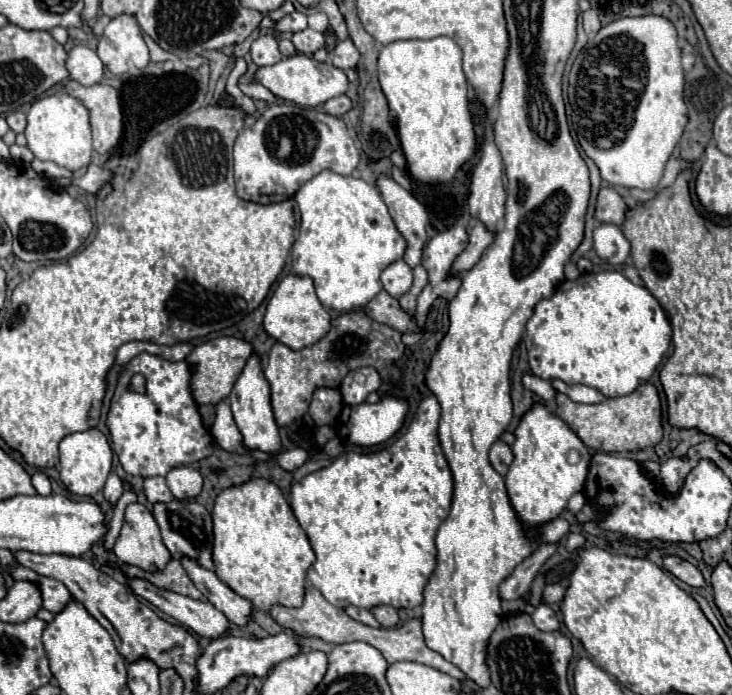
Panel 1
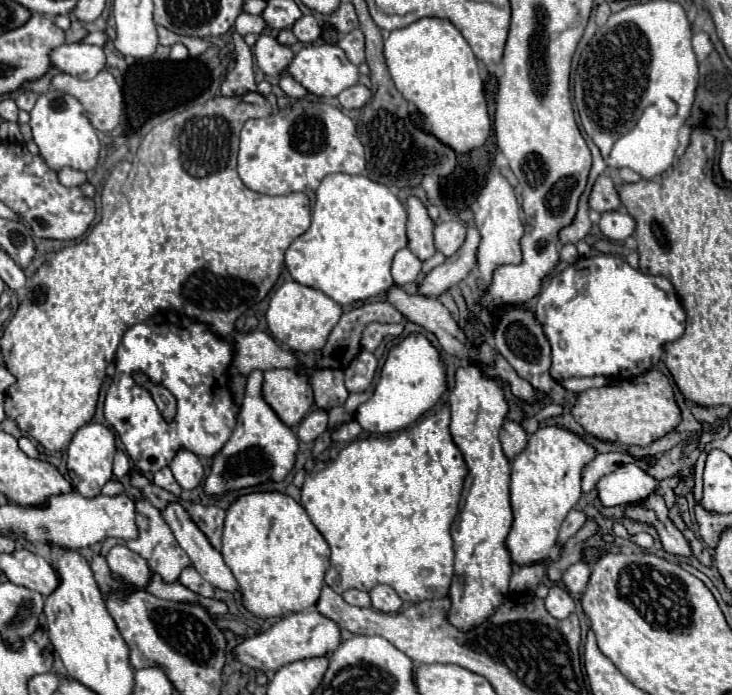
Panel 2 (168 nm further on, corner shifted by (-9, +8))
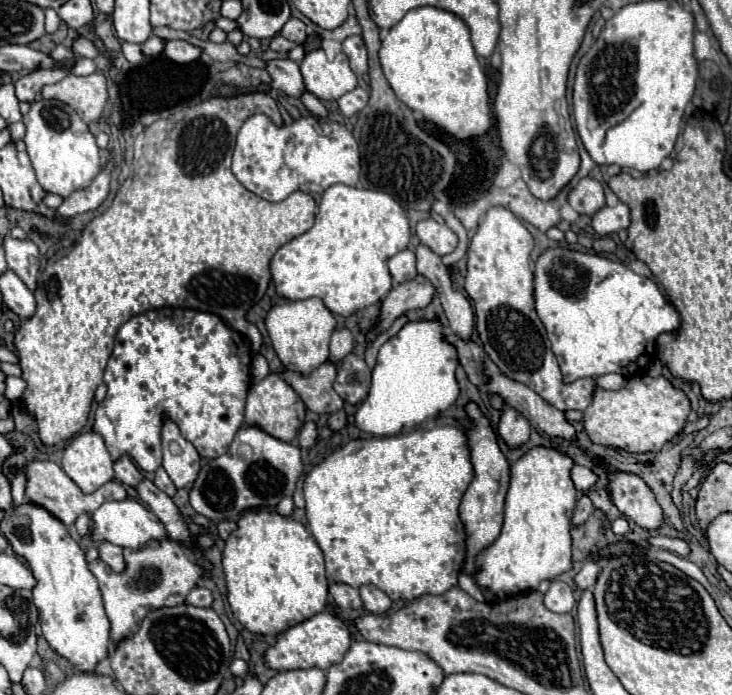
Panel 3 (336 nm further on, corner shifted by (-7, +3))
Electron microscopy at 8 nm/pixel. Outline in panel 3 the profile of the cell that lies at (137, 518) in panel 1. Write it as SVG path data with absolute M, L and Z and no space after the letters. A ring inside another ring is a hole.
M163 540L157 542L157 546L145 546L141 550L123 550L125 558L125 572L97 572L97 560L89 564L89 570L99 582L99 590L103 594L103 604L107 618L111 622L111 642L117 646L125 638L131 638L135 630L139 630L145 614L149 610L157 610L161 606L179 606L185 602L189 590L197 586L199 578L203 576L203 570L199 564L193 562L189 552L173 542Z

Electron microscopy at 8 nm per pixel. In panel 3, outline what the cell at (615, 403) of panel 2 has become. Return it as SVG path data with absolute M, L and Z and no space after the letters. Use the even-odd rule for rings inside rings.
M635 376L621 390L609 392L603 388L595 388L593 402L585 410L585 430L595 444L615 446L627 452L659 452L665 444L669 444L687 422L691 412L691 402L685 392L677 390L667 378L651 378L651 376Z

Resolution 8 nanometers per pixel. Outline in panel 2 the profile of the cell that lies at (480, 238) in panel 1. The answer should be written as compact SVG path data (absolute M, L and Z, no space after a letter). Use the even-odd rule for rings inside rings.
M469 227L467 241L461 245L461 249L453 257L449 257L443 265L435 267L429 275L423 277L419 285L419 293L427 297L439 297L451 285L463 281L475 267L477 249L479 249L479 231L475 227Z

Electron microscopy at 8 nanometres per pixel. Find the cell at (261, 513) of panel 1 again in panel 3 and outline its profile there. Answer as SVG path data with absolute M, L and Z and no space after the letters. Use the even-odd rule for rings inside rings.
M247 512L239 518L237 530L225 542L223 550L223 572L227 582L227 600L233 616L253 634L277 636L297 622L305 622L313 614L327 608L329 592L325 578L323 554L315 538L303 524L293 518L283 518L277 512Z

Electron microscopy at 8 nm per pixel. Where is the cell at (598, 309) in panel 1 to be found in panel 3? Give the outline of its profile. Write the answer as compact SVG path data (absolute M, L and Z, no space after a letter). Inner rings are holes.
M557 246L557 248L547 248L545 252L539 254L533 276L535 276L535 308L537 308L537 314L539 314L545 330L547 330L547 336L549 336L551 346L553 346L553 354L559 360L559 366L561 366L561 372L563 372L563 380L565 382L575 382L575 380L585 378L585 376L597 378L597 376L609 374L609 372L623 374L623 372L627 372L627 368L635 368L637 366L637 360L643 360L645 362L643 366L647 366L647 362L651 360L651 354L649 354L647 348L651 348L655 344L655 340L657 340L657 336L661 332L675 332L679 328L679 324L681 324L679 314L665 300L665 296L661 294L661 290L657 288L657 284L653 280L649 280L649 278L643 278L643 276L635 274L631 268L623 266L618 260L609 260L609 258L597 256L597 254L585 254L585 252L577 252L577 250L569 250L569 248Z

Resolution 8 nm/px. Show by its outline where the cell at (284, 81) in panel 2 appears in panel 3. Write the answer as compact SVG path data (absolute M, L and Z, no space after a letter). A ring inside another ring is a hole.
M303 94L301 96L301 100L303 100L303 104L315 114L315 116L321 116L321 118L327 118L329 116L329 112L327 112L327 108L313 96L313 94Z

